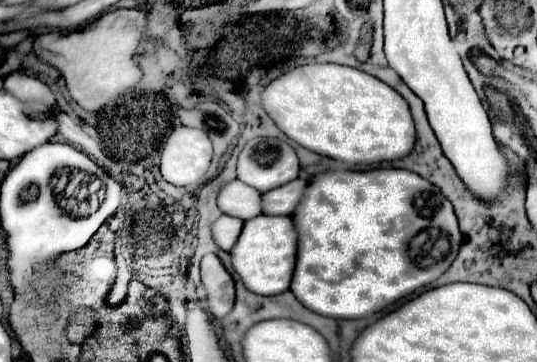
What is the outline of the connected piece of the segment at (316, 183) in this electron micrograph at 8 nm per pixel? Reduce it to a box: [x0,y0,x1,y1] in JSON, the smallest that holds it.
[290,169,462,319]

